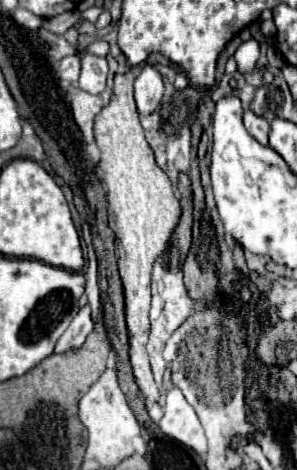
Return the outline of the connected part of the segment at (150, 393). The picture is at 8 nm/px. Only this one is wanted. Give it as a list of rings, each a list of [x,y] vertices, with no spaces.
[[[130,68],[126,74],[116,74],[114,78],[114,96],[108,106],[102,108],[102,112],[94,120],[94,136],[98,142],[98,148],[102,152],[100,156],[100,168],[104,172],[104,184],[108,188],[108,218],[110,218],[110,228],[114,230],[116,242],[114,242],[114,252],[116,252],[117,265],[120,268],[120,278],[126,296],[126,324],[128,324],[128,338],[130,338],[130,362],[134,368],[134,376],[138,382],[140,392],[144,394],[146,400],[158,402],[158,386],[154,382],[148,354],[146,354],[146,342],[150,334],[150,320],[148,320],[148,310],[150,310],[150,274],[152,274],[152,264],[154,260],[166,250],[168,240],[180,220],[180,202],[174,196],[172,184],[168,176],[156,166],[154,154],[144,138],[144,130],[140,126],[138,110],[134,106],[134,92],[132,92],[132,82],[136,78],[136,70]]]

